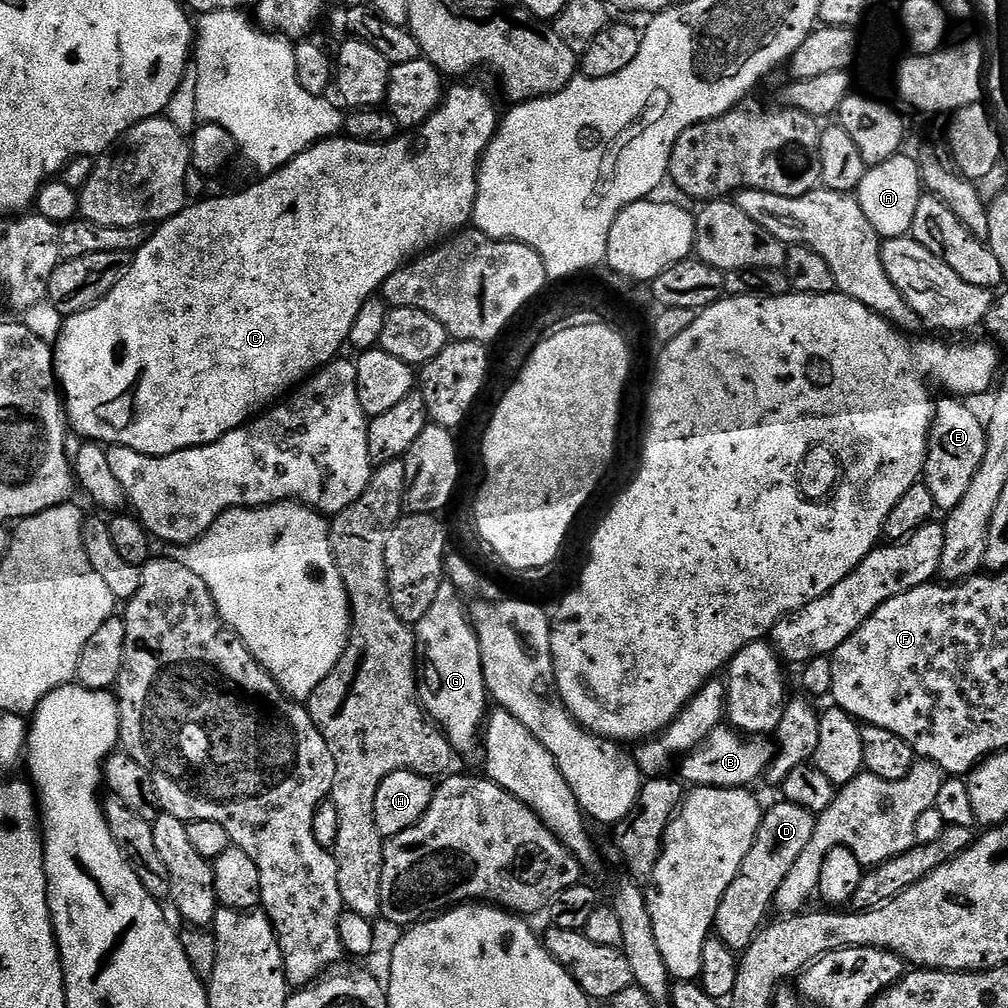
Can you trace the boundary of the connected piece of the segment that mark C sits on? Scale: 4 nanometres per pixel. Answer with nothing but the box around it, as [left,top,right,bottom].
[54,82,498,456]

